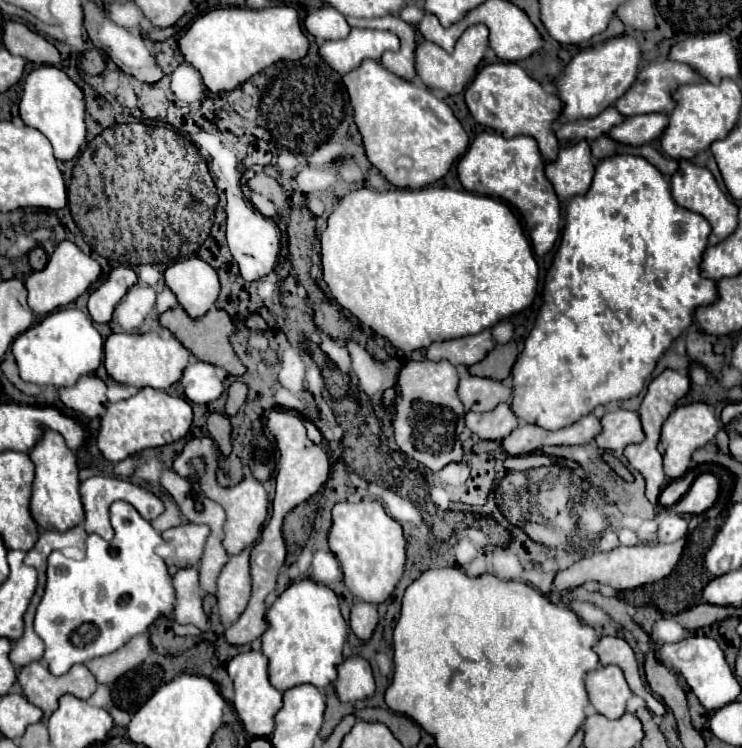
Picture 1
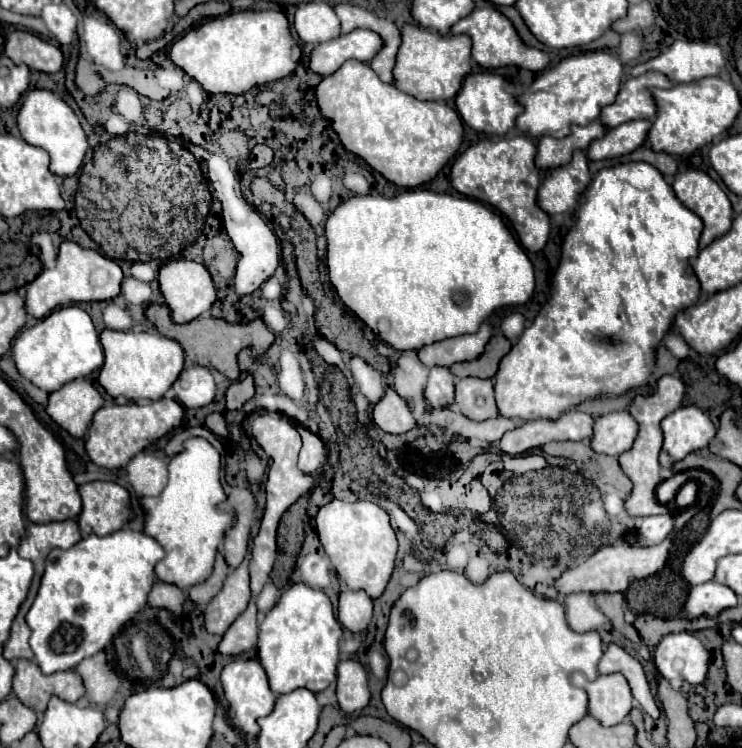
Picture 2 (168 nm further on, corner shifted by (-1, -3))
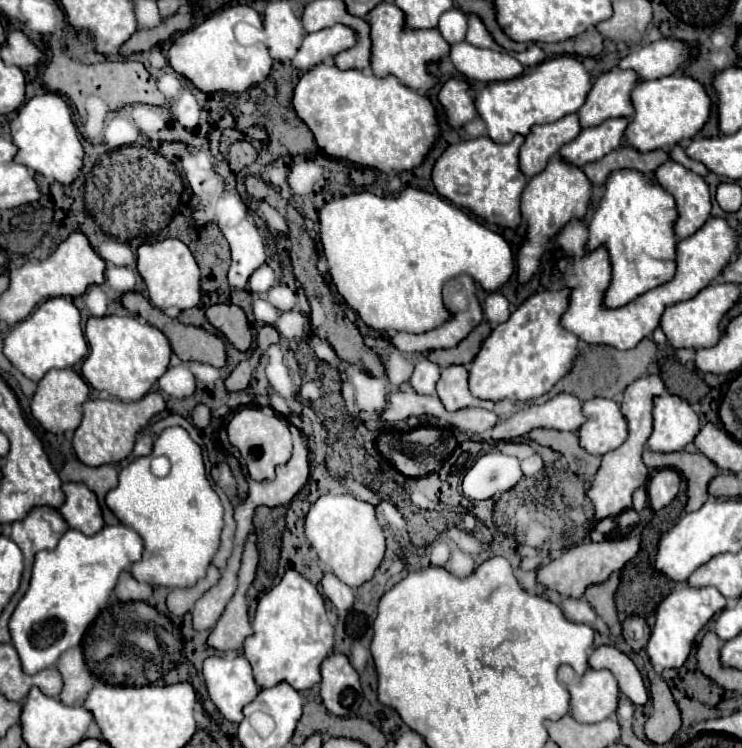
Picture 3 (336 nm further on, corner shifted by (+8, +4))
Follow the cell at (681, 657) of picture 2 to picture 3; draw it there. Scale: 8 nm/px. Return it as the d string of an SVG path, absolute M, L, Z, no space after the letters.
M680 587L680 589L674 589L656 607L656 623L652 627L650 641L646 645L646 653L650 657L650 663L656 669L682 667L690 655L692 643L694 643L694 637L698 635L698 631L708 623L708 619L714 613L720 613L724 607L726 607L726 599L714 587L702 587L702 589Z

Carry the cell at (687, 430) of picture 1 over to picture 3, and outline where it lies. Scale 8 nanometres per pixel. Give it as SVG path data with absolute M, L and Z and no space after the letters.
M670 393L654 399L654 431L648 439L652 451L682 451L698 433L700 419L692 407Z

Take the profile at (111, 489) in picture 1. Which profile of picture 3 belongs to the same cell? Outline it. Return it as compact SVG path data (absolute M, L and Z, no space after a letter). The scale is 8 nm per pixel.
M64 483L62 491L66 495L66 501L60 507L60 513L66 523L86 535L98 533L104 527L104 519L94 493L90 493L86 485L78 483Z

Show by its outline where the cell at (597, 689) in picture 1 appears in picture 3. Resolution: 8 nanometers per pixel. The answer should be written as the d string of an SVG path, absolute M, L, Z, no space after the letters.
M588 669L566 689L570 693L570 713L578 723L598 723L614 717L620 691L608 669Z

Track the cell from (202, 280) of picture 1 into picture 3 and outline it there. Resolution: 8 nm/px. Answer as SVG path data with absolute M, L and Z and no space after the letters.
M164 239L156 243L142 243L138 247L138 273L142 275L150 301L158 309L190 309L200 301L200 269L190 249L178 239Z

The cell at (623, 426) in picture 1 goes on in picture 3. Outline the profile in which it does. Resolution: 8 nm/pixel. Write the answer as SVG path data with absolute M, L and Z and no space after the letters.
M594 399L582 405L586 417L580 427L580 445L590 455L604 455L620 447L628 437L628 425L620 413L620 405L612 399Z

